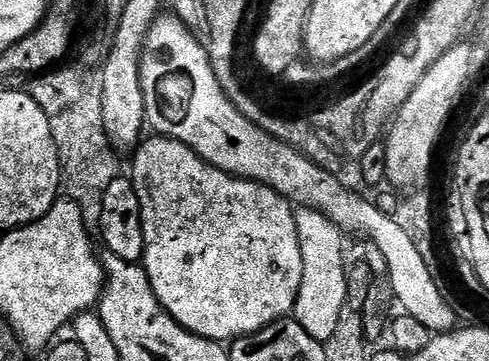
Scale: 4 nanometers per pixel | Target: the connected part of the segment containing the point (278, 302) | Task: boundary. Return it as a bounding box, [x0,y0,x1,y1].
[130,138,302,341]

